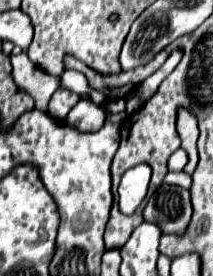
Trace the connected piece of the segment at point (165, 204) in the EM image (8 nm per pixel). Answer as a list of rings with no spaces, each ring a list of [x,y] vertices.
[[[161,184],[159,190],[149,198],[143,216],[147,222],[155,222],[161,232],[183,236],[191,222],[191,214],[193,208],[189,202],[189,190]]]

